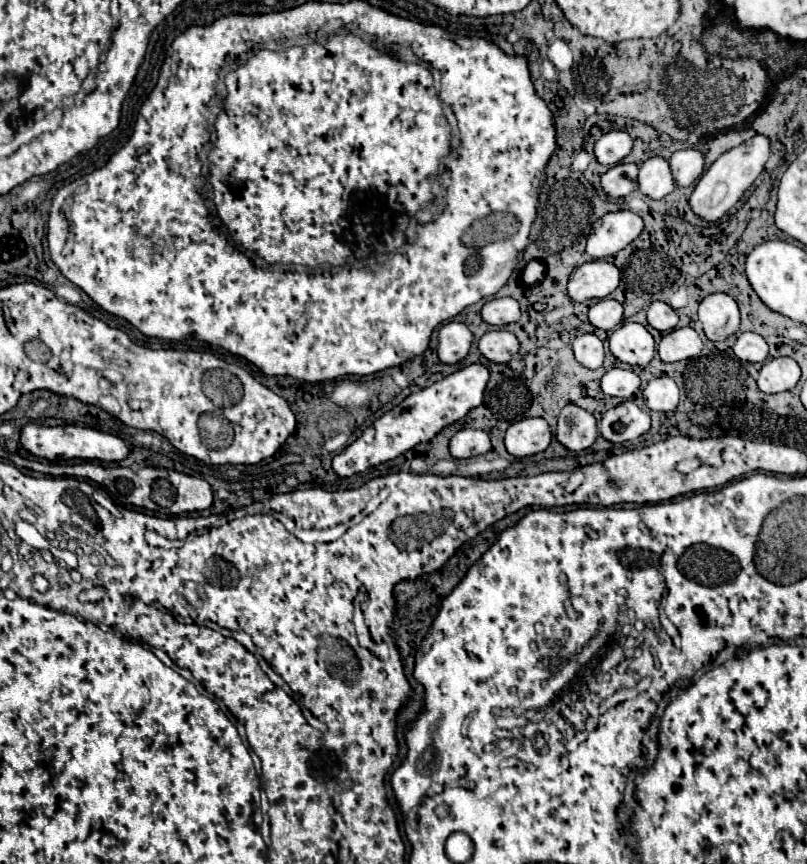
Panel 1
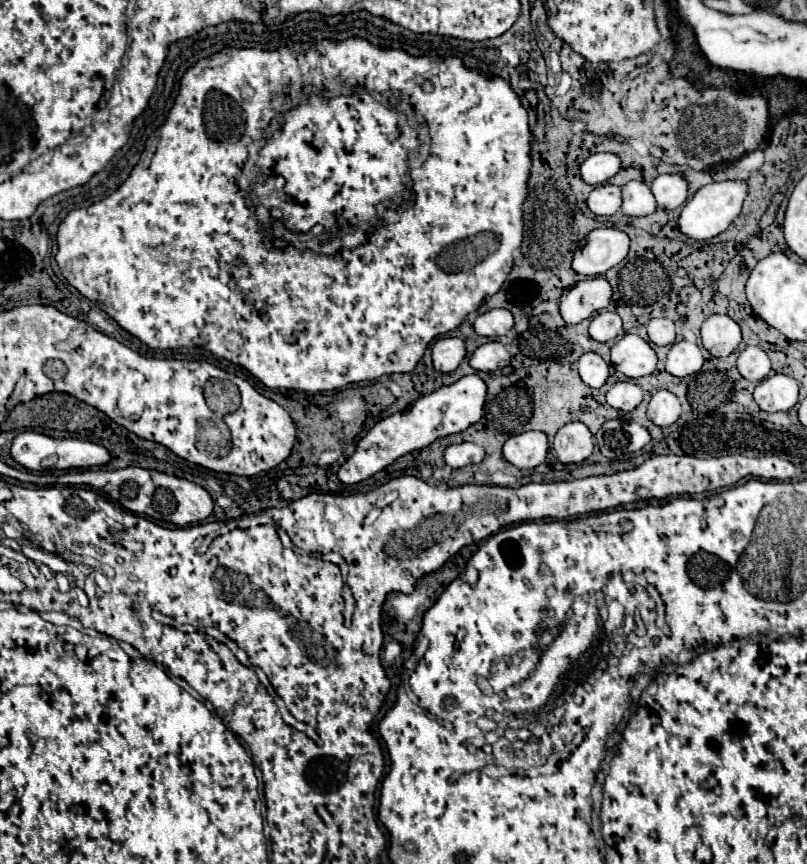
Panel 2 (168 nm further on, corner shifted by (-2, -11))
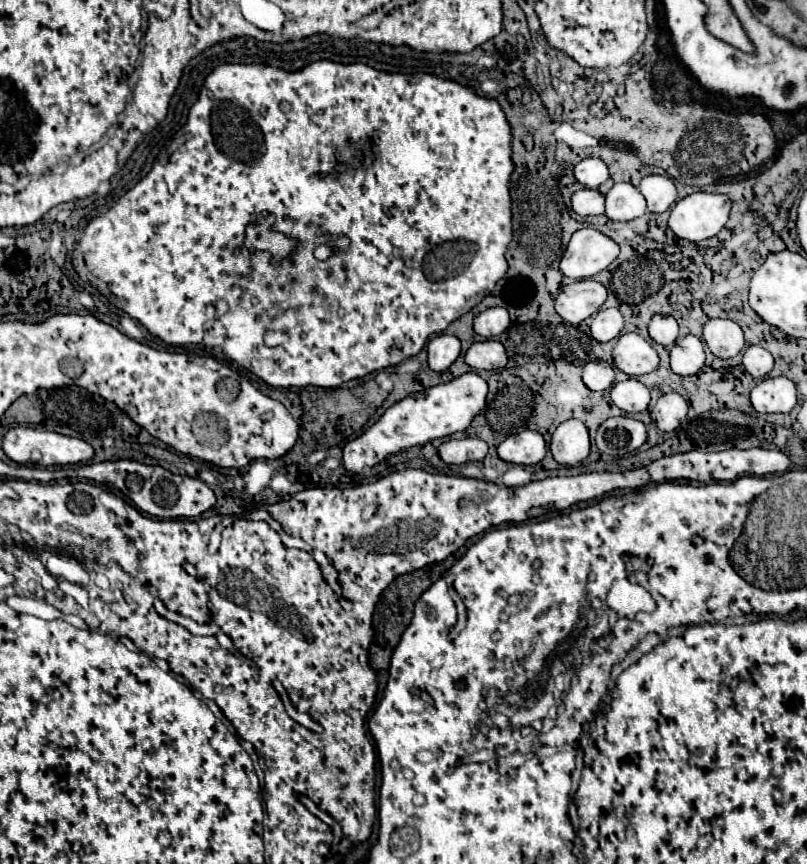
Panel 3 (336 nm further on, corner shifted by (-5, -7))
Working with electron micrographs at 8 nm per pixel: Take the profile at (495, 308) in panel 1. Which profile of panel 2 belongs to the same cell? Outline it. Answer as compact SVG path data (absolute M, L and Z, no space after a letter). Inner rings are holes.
M493 309L479 315L473 323L477 335L497 339L503 337L509 329L513 329L513 313L507 309Z

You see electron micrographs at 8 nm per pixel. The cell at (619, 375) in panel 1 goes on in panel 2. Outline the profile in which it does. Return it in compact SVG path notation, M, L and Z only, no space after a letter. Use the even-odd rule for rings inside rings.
M619 381L607 391L607 403L619 411L633 411L643 401L643 389L633 381Z

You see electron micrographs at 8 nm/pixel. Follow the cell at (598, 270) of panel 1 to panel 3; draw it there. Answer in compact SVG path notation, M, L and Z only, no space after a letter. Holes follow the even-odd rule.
M584 279L564 285L556 297L556 313L568 323L580 323L594 315L606 301L606 287L598 281Z

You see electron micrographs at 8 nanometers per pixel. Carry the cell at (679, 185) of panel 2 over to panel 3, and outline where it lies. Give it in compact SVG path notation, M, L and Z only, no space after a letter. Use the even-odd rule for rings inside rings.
M648 175L640 181L638 191L644 195L650 213L664 213L676 201L676 187L668 177Z

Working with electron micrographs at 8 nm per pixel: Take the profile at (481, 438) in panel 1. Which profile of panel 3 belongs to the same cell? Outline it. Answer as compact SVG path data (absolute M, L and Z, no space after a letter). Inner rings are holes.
M476 437L450 439L438 447L438 455L448 465L462 465L468 461L482 461L488 453L488 445Z

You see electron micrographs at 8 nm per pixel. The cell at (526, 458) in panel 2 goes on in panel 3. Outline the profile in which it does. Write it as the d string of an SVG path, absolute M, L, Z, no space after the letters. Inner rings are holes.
M522 431L506 437L498 445L498 457L514 465L536 465L546 455L544 437L536 431Z

